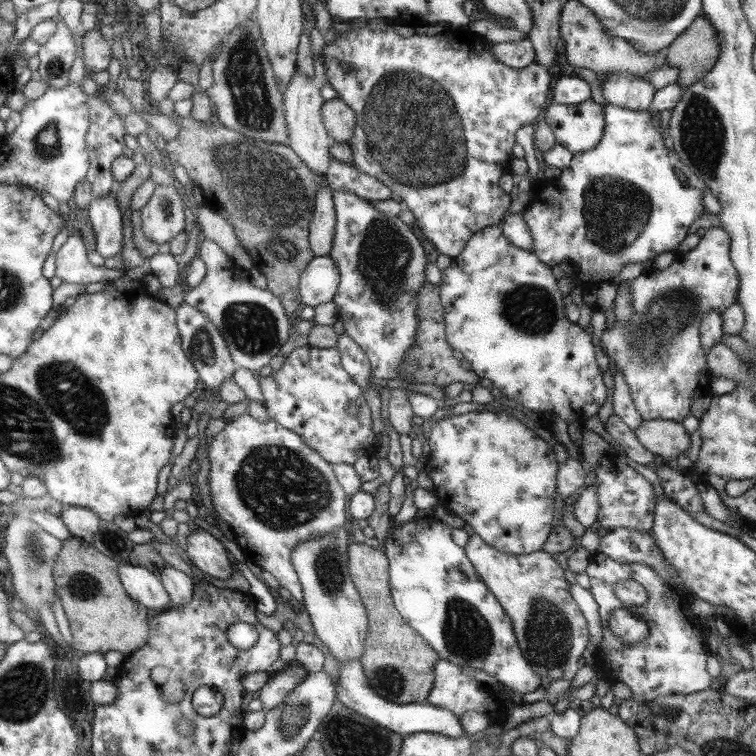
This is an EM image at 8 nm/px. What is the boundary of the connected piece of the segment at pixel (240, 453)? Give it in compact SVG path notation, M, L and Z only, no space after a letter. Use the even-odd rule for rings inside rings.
M247 412L232 419L210 441L209 463L210 493L216 511L214 516L224 520L231 528L234 541L242 549L246 560L272 574L293 597L293 603L301 607L305 597L300 578L293 568L293 549L302 541L318 539L346 524L346 494L338 484L330 464L317 450L310 448L298 433L272 419L259 421Z

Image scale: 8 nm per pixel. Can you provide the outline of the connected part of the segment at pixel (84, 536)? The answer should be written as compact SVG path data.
M65 506L60 518L74 537L92 545L94 534L100 529L100 517L92 510L78 506Z

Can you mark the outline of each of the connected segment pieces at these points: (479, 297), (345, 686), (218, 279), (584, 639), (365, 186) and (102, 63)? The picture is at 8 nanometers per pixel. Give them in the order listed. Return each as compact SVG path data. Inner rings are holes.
M500 225L484 228L474 234L473 238L466 243L465 250L454 257L450 265L441 272L439 288L441 289L441 303L445 307L445 332L448 334L449 344L454 346L454 350L458 350L464 355L464 359L471 364L470 370L478 373L480 378L489 378L493 382L493 386L503 393L502 396L515 400L522 404L524 408L536 411L540 416L544 412L548 412L560 417L565 422L574 421L581 423L583 426L588 419L598 413L598 410L608 398L608 388L604 386L602 372L596 364L596 350L594 350L594 344L592 344L592 335L584 332L582 328L578 328L576 323L569 320L568 314L564 314L564 310L571 302L568 302L562 296L562 292L558 290L552 270L548 266L544 266L544 261L531 250L514 245L505 236L504 229Z
M360 660L342 661L338 674L338 686L335 687L337 700L340 700L346 708L350 708L350 710L360 713L367 719L373 720L376 724L382 725L384 728L390 728L392 732L397 732L404 737L420 732L441 734L450 738L460 738L464 735L462 723L452 711L444 707L430 705L428 702L398 704L390 701L374 692L368 679L364 665Z
M202 238L196 256L206 265L206 274L202 282L184 293L184 303L194 305L202 311L229 345L229 353L242 368L267 372L270 358L280 355L280 348L290 338L290 320L282 308L278 296L270 289L260 289L250 283L250 273L239 266L221 245Z
M476 533L468 539L465 554L494 597L501 604L506 604L505 612L514 616L517 640L522 640L526 656L534 660L534 671L542 675L542 679L549 676L552 682L560 679L572 681L580 669L578 660L588 644L588 630L582 612L572 600L570 586L558 562L543 551L526 555L499 552Z
M333 158L324 179L334 192L348 189L371 202L390 199L391 190L382 181L356 169L356 165L351 166Z
M95 29L86 31L84 34L84 65L88 78L108 69L108 64L112 60L110 42L106 42L102 35L100 31Z

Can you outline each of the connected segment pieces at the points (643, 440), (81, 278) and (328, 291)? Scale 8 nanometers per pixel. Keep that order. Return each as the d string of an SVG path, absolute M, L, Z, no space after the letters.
M643 420L633 431L640 444L660 460L672 460L691 448L690 435L678 421Z
M69 235L56 253L55 275L64 282L85 285L90 282L106 283L120 278L122 274L125 274L122 269L99 268L90 263L86 246L77 235Z
M315 256L301 276L301 300L306 306L326 304L333 300L339 284L340 272L336 262L330 256Z

